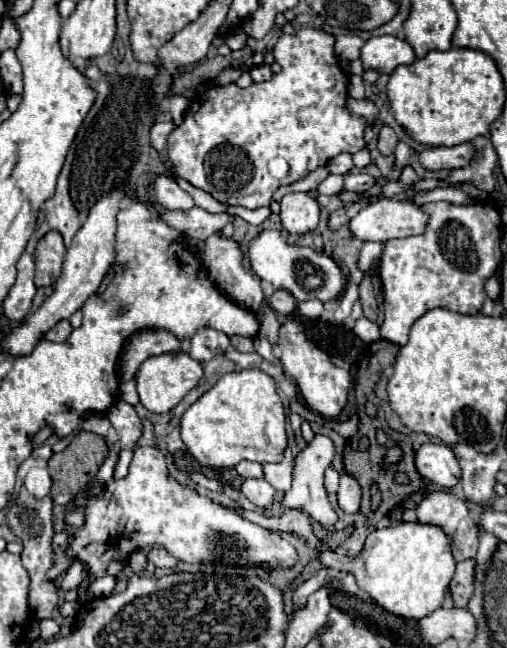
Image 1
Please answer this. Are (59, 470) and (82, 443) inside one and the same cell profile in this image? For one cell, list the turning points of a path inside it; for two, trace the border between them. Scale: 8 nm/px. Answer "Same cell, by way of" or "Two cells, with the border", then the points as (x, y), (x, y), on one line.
Same cell, by way of (65, 459)

